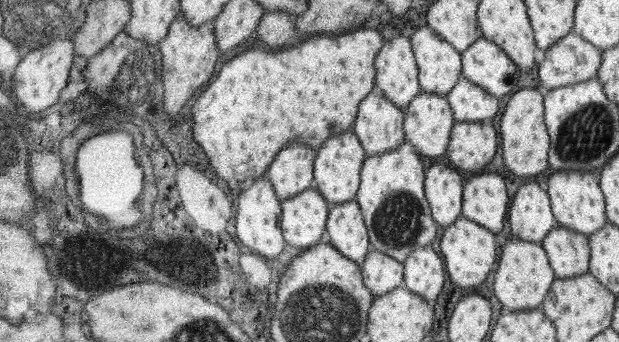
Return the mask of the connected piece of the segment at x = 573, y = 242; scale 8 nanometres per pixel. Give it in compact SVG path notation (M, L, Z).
M557 226L541 244L557 277L572 278L587 273L590 245L587 245L587 236L583 233Z

